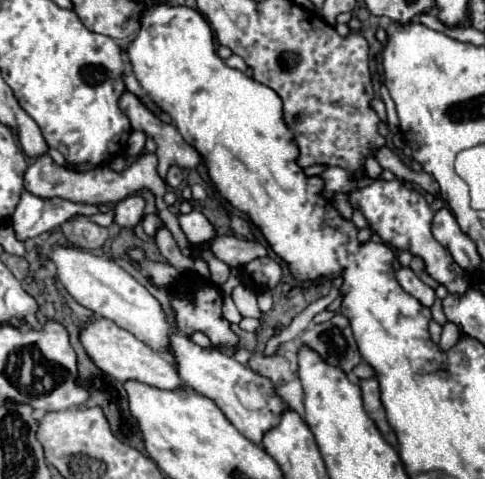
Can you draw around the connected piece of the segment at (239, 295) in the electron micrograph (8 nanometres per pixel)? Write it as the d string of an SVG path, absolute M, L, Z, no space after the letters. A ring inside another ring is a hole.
M247 285L235 287L231 297L233 297L233 301L235 301L235 305L237 305L237 309L239 309L239 313L243 317L259 317L262 314L259 311L259 307L257 307L257 295L255 295L255 291L249 289Z

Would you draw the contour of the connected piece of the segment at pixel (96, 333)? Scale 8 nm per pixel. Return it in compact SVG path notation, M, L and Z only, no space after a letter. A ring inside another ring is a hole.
M97 317L93 323L85 325L85 329L81 331L81 343L85 351L89 353L89 357L95 361L95 365L107 375L111 375L113 379L119 379L123 383L133 379L133 381L139 381L139 383L145 383L157 389L179 389L183 385L177 373L177 367L173 363L169 363L163 355L155 353L151 347L141 343L127 329L117 327L109 319Z

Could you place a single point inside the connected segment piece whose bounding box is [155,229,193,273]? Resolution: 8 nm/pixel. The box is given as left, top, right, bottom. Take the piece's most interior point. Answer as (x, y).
(168, 248)

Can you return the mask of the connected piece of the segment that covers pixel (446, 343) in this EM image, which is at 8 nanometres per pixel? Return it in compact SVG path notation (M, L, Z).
M447 321L447 323L443 325L443 333L441 333L439 347L441 347L443 351L447 351L447 349L451 349L451 347L453 347L453 345L459 341L459 337L461 337L461 333L459 333L459 327L457 327L455 323Z

